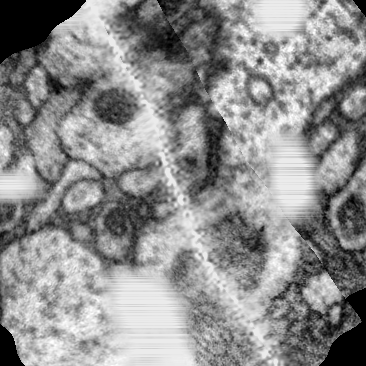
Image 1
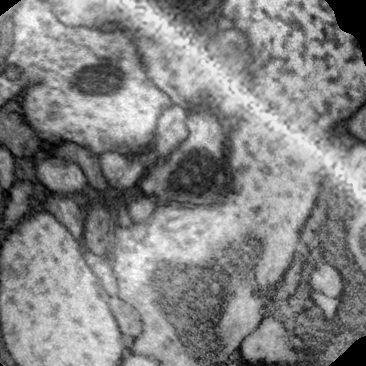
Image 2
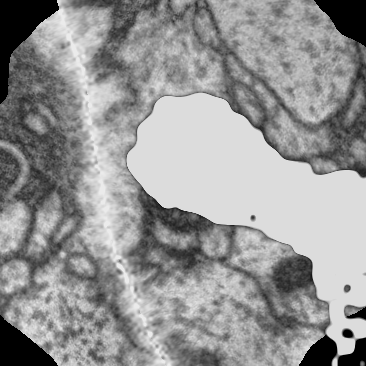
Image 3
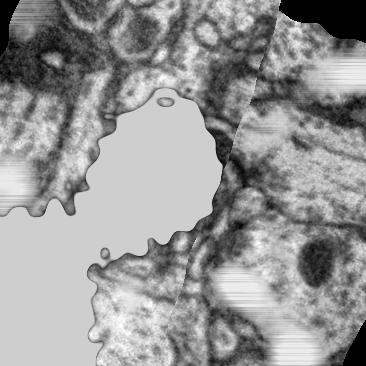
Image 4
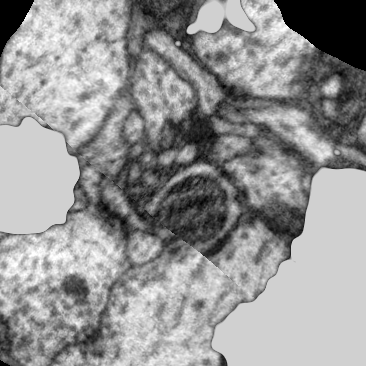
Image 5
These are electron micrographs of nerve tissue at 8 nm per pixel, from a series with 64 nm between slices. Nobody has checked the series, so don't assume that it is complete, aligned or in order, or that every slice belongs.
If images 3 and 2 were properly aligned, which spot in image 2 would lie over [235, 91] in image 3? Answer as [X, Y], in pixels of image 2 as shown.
[110, 261]

